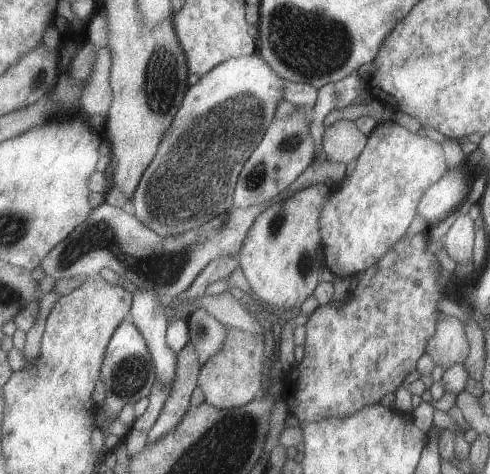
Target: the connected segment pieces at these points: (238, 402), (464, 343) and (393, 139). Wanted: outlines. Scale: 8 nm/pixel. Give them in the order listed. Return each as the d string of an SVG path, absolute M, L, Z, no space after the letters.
M225 325L224 328L226 328L224 344L202 366L197 386L202 390L208 404L219 409L231 409L244 406L261 395L266 344L263 336L246 334L232 326Z
M440 311L436 330L428 338L424 354L429 355L435 365L448 370L453 364L464 364L468 353L469 344L463 322Z
M389 117L377 123L367 137L368 142L357 158L354 172L348 178L344 177L336 192L330 193L320 213L322 254L325 255L327 267L336 277L353 278L358 272L376 264L396 242L404 239L408 226L416 216L422 194L429 186L436 184L448 169L441 144L420 135L420 132L408 131Z

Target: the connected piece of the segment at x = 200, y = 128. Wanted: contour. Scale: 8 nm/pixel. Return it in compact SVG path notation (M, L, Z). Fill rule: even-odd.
M258 52L226 60L202 75L196 84L188 87L170 128L163 134L154 160L142 174L139 188L132 194L129 208L133 215L158 236L168 238L200 228L215 216L220 216L221 212L228 212L234 205L234 186L244 166L232 162L246 162L250 158L255 148L246 148L246 132L248 146L258 146L264 138L266 128L275 118L276 106L280 104L282 96L284 80L268 66L268 62Z

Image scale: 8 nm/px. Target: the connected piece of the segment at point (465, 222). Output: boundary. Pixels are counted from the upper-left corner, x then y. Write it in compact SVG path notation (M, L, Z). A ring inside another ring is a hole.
M459 213L443 240L443 248L446 248L455 263L466 264L472 261L474 232L474 220L468 214Z

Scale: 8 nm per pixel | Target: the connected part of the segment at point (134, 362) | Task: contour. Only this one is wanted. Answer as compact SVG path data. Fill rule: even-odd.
M130 318L120 323L111 342L108 343L102 371L106 399L98 412L98 426L100 427L104 424L104 420L117 416L126 404L136 404L142 398L146 398L157 380L156 368L154 368L152 354L150 354L146 340ZM102 412L105 412L104 416L102 416Z

